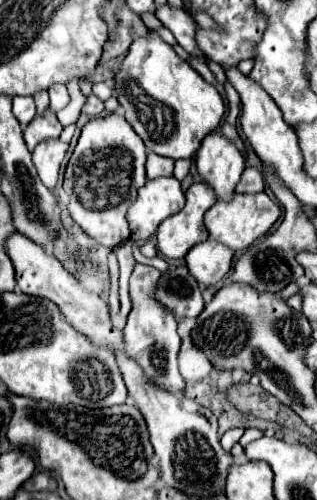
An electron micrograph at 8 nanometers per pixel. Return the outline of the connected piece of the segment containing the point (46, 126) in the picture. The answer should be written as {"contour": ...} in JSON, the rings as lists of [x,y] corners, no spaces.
{"contour":[[[46,111],[44,115],[36,115],[36,117],[32,119],[32,123],[26,127],[26,131],[24,131],[24,141],[26,141],[28,149],[34,151],[34,147],[36,147],[40,141],[58,137],[60,133],[62,133],[60,121],[56,119],[54,113]]]}

